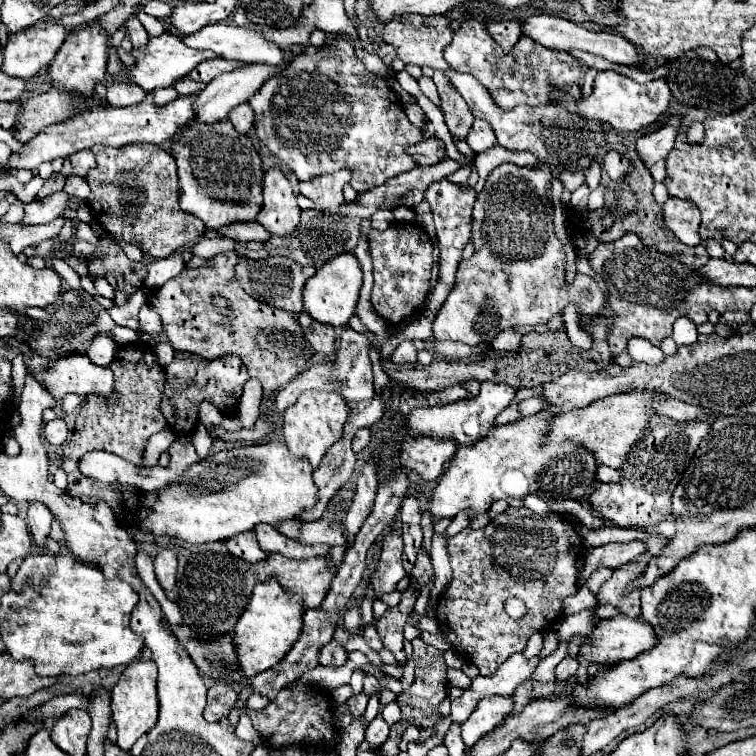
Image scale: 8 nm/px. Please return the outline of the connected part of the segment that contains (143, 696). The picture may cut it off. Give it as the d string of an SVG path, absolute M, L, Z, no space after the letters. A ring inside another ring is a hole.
M135 661L127 665L127 669L111 690L111 717L117 725L117 745L125 751L129 751L131 745L157 723L157 665L153 661Z

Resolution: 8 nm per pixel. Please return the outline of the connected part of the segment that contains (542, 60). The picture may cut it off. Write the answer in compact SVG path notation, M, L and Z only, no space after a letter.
M473 15L469 21L463 21L461 29L455 31L451 45L445 47L445 61L457 71L477 77L489 89L497 105L505 109L513 109L521 103L545 105L549 103L549 87L559 87L569 91L573 97L581 97L583 69L575 57L555 49L545 49L529 37L521 37L515 47L505 53L503 47L487 35L485 21L477 15Z

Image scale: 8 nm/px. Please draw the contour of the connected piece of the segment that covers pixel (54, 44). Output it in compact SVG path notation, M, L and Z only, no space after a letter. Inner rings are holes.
M53 19L39 21L21 33L9 35L1 71L21 79L35 77L53 63L65 37L67 29Z

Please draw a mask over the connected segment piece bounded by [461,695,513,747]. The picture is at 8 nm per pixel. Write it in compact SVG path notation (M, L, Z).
M501 695L483 697L477 709L461 727L463 729L461 737L465 745L471 747L479 737L493 731L497 725L501 725L503 719L511 713L511 709L513 709L513 697L501 697Z

